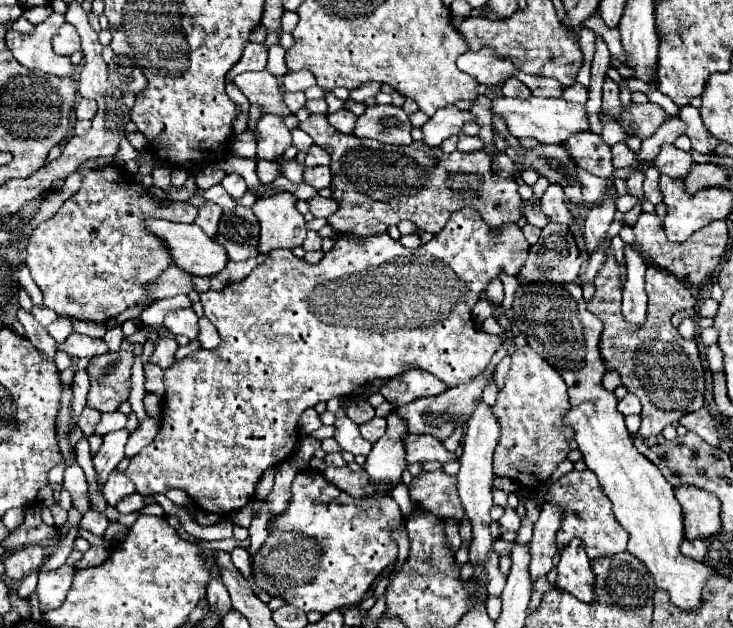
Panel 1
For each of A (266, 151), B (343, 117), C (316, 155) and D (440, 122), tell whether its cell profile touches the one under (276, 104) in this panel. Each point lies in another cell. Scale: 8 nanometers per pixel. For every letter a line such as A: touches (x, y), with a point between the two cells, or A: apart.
A: touches (274, 114)
B: apart
C: apart
D: apart

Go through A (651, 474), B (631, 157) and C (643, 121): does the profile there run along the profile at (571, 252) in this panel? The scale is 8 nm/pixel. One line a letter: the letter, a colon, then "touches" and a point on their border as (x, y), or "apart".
A: touches (546, 282)
B: apart
C: apart

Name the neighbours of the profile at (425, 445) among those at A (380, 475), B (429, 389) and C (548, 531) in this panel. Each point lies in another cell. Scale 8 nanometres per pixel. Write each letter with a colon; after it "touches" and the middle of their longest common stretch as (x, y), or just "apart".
A: touches (404, 448)
B: apart
C: apart

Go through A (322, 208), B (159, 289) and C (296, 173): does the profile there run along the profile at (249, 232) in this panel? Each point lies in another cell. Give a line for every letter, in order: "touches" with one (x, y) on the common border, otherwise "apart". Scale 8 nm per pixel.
A: apart
B: apart
C: apart

